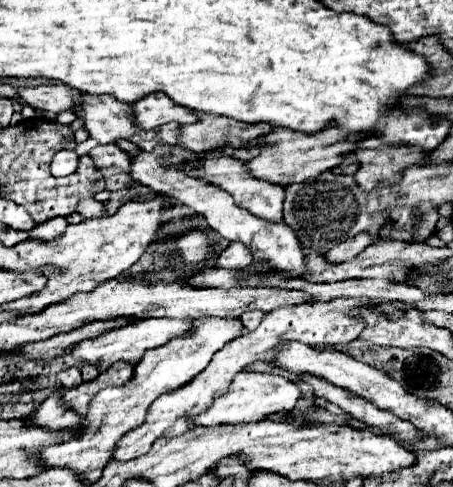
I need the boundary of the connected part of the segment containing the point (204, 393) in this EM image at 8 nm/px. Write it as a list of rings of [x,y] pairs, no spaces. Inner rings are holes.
[[[336,298],[330,302],[310,302],[310,304],[300,304],[300,306],[280,306],[276,310],[272,310],[270,314],[264,316],[262,324],[254,330],[248,332],[244,336],[238,336],[236,340],[228,342],[222,350],[218,350],[212,358],[212,362],[198,374],[192,378],[192,382],[188,382],[186,386],[170,392],[170,394],[162,394],[162,398],[158,398],[148,414],[144,424],[140,424],[138,428],[126,432],[114,448],[114,460],[120,462],[128,462],[134,460],[142,454],[146,454],[150,450],[150,446],[158,440],[158,438],[172,438],[178,434],[184,434],[186,430],[192,428],[192,418],[206,412],[210,408],[210,402],[214,400],[216,392],[224,392],[228,390],[232,378],[244,370],[248,364],[256,362],[256,360],[270,360],[272,356],[276,356],[282,348],[282,344],[286,342],[302,342],[302,344],[324,344],[328,348],[336,348],[336,346],[344,346],[352,340],[356,340],[360,336],[360,332],[364,330],[366,322],[362,322],[362,318],[358,320],[358,314],[354,314],[356,308],[366,308],[366,306],[380,306],[382,312],[388,318],[400,318],[402,314],[406,314],[406,310],[394,306],[390,300],[358,300],[358,298]]]

